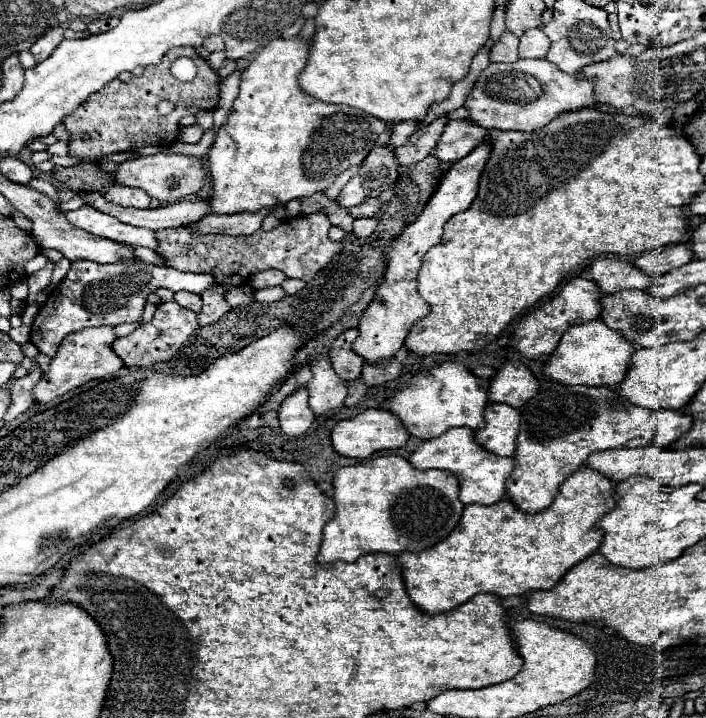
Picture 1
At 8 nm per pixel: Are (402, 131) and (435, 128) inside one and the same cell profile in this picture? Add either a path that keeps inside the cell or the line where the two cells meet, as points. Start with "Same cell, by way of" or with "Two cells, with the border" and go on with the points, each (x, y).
Two cells, with the border (393, 151), (395, 150), (395, 148), (398, 148), (399, 146), (405, 144), (405, 142), (407, 142), (407, 140), (418, 130), (418, 127)

